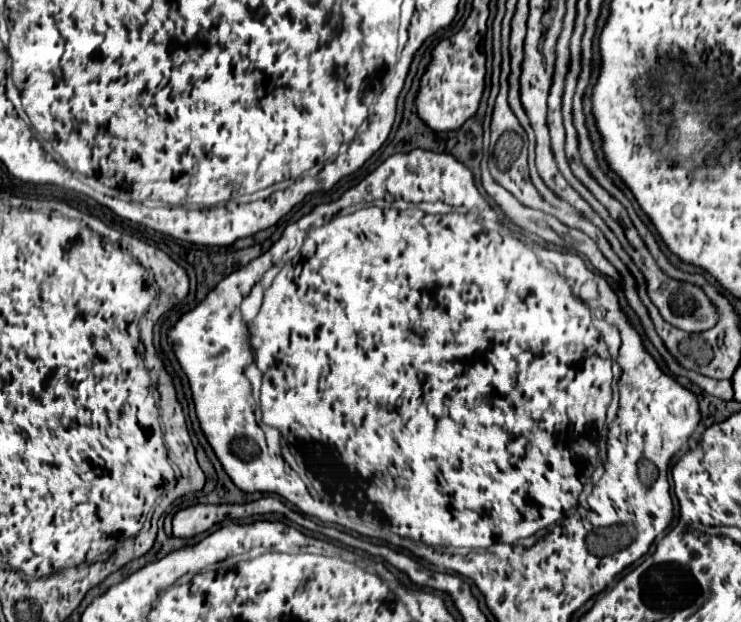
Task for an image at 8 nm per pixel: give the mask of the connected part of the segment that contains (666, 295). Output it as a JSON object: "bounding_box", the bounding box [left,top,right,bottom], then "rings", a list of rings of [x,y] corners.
{"bounding_box":[622,242,716,332],"rings":[[[626,242],[622,246],[634,260],[634,264],[640,268],[640,272],[644,274],[646,278],[646,290],[648,290],[648,296],[650,300],[654,302],[654,306],[658,308],[660,316],[672,324],[674,328],[680,328],[680,330],[686,330],[686,332],[700,332],[700,330],[708,330],[712,328],[712,324],[716,324],[716,312],[714,312],[714,306],[710,304],[710,300],[704,296],[704,292],[688,282],[678,282],[678,280],[672,280],[668,276],[664,276],[656,262],[652,260],[650,254],[644,254],[640,256],[640,252],[634,252],[632,246]]]}

